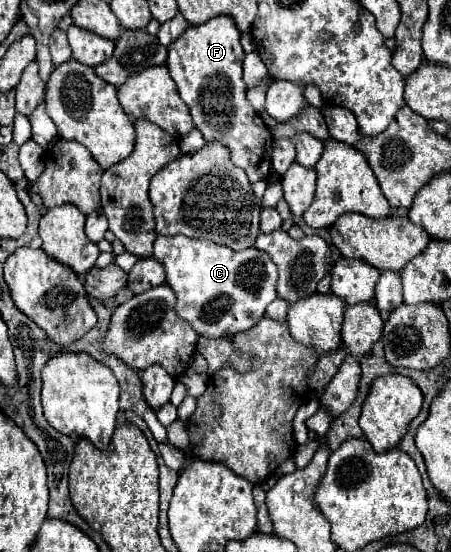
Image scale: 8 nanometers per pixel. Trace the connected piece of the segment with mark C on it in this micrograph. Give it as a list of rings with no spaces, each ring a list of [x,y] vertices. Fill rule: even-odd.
[[[156,235],[152,257],[166,267],[166,283],[176,293],[178,315],[200,335],[232,337],[252,329],[264,317],[266,307],[278,297],[276,265],[268,259],[268,253],[254,247],[232,251],[230,247],[206,239]]]

